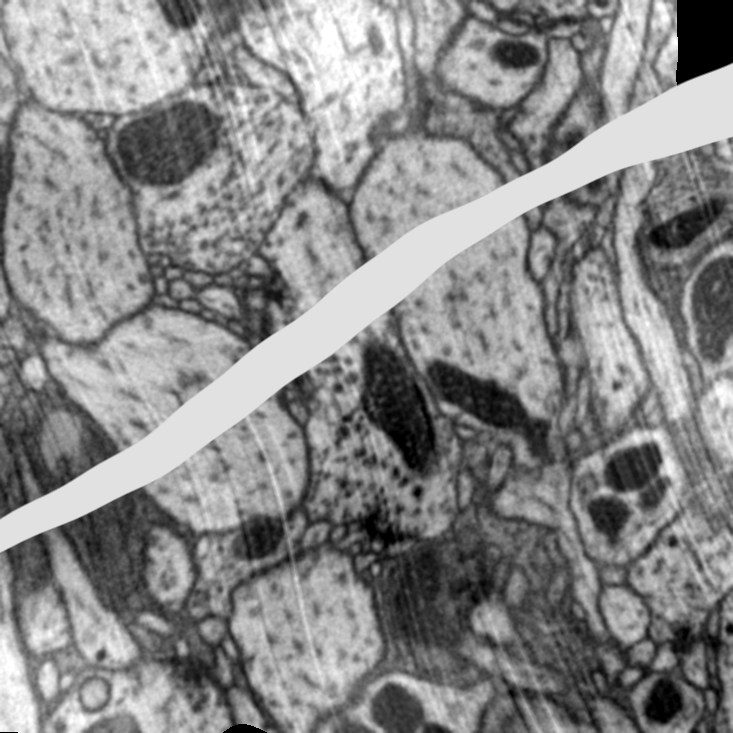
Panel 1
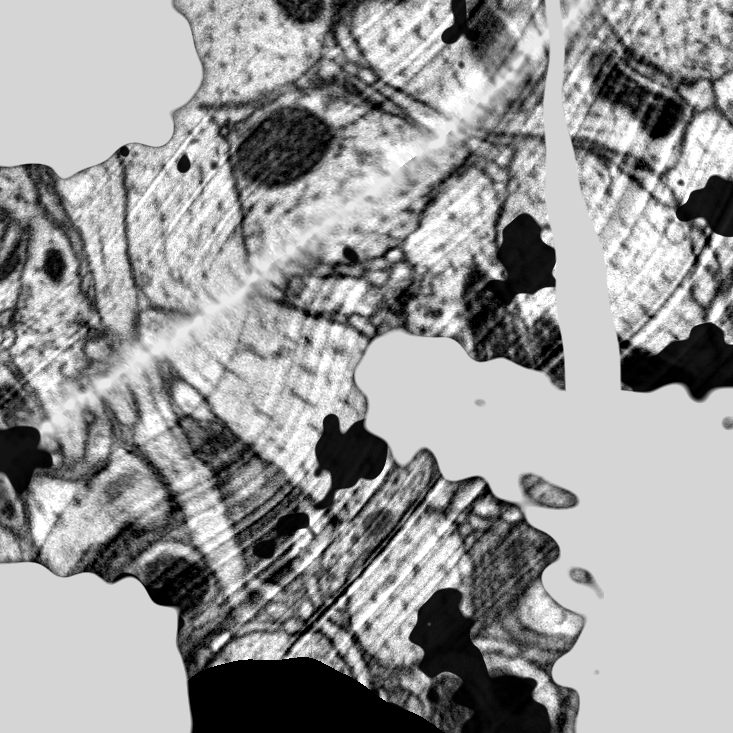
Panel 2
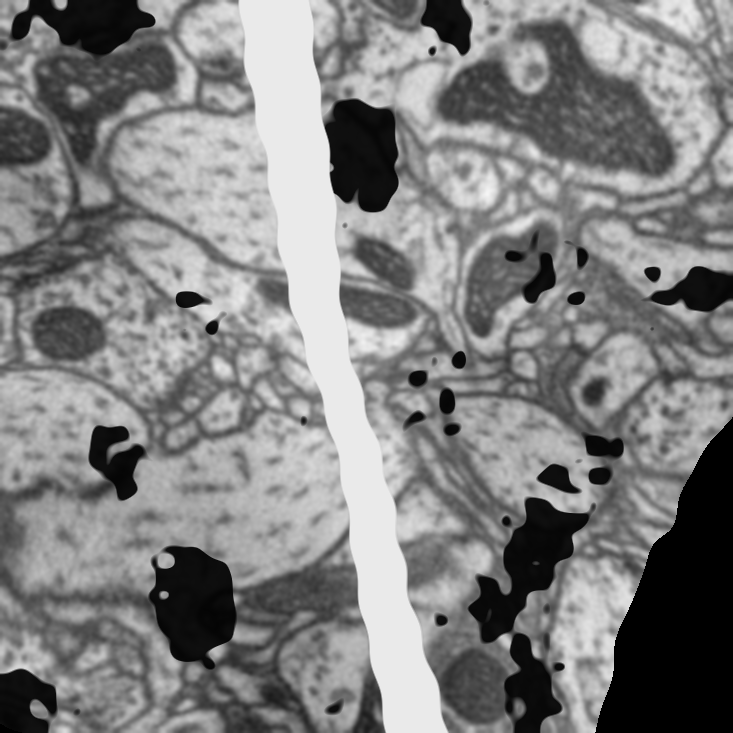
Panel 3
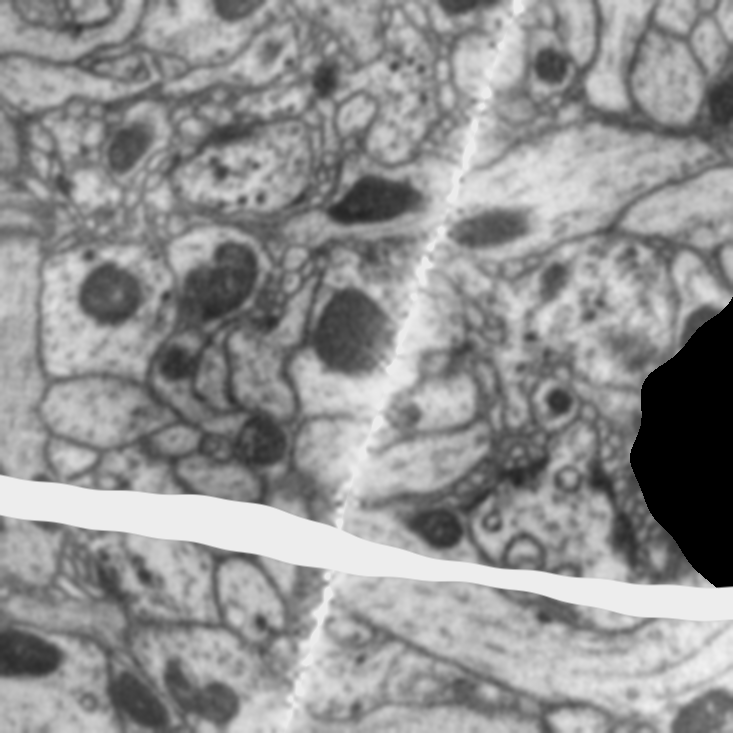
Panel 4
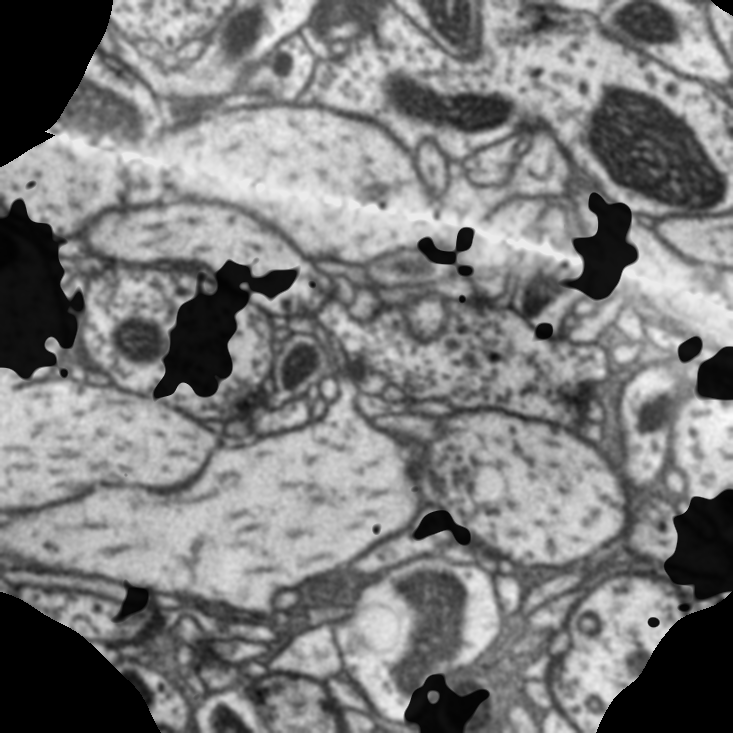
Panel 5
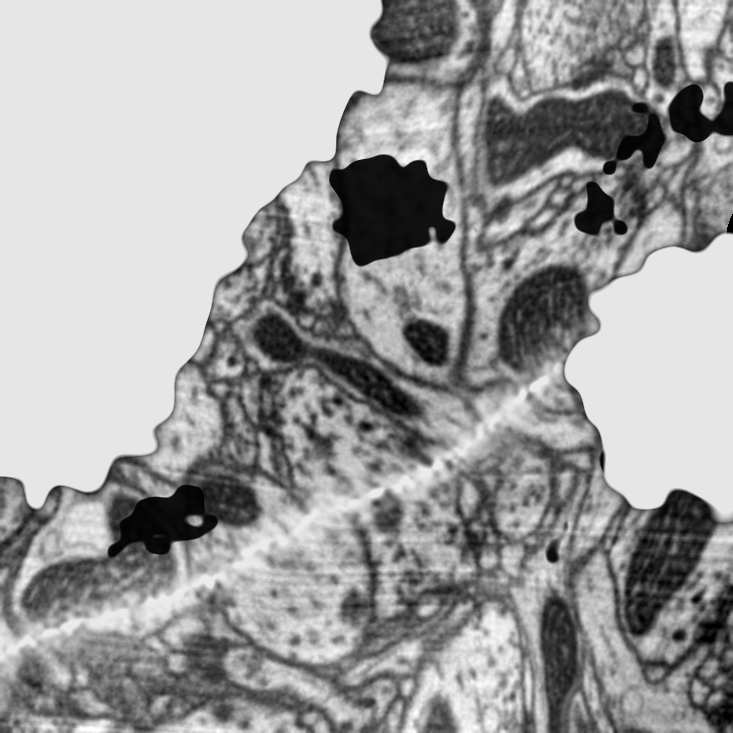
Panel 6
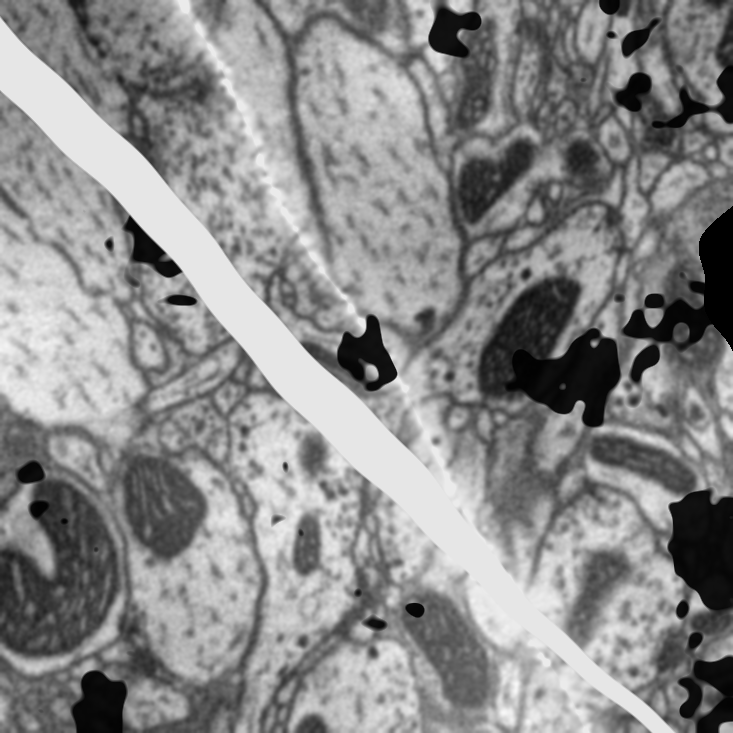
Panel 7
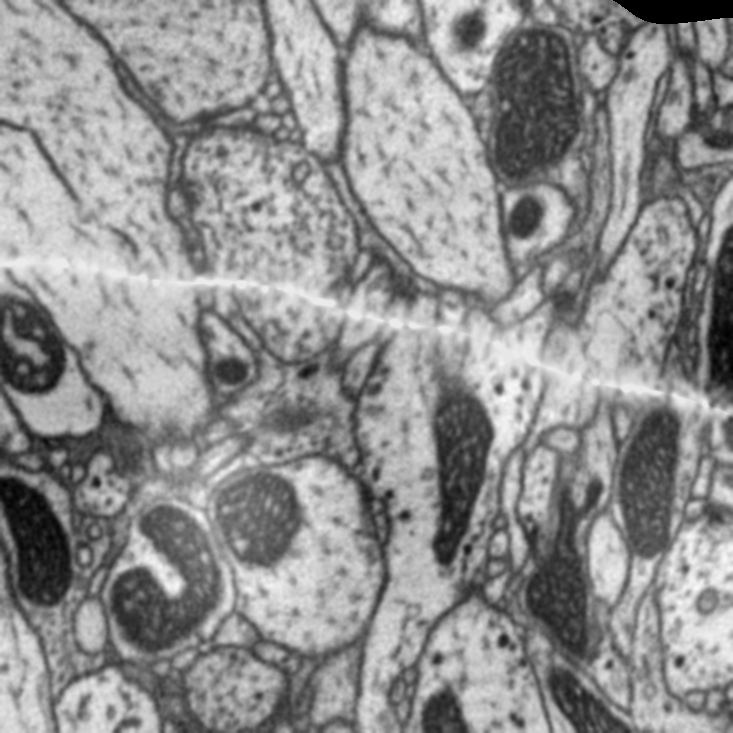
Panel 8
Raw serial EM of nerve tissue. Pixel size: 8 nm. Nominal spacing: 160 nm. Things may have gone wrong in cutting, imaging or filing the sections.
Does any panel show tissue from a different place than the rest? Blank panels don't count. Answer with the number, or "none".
4

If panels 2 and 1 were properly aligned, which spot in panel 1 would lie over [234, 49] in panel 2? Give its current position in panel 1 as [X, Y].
[112, 49]

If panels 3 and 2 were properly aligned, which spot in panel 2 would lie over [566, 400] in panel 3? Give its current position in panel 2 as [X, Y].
[469, 566]

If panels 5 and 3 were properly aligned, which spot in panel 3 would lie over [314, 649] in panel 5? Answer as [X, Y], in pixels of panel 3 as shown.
[243, 666]

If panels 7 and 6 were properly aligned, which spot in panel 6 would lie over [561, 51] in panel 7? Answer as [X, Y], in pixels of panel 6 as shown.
[586, 11]

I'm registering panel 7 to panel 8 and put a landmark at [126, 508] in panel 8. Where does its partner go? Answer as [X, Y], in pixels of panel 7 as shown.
[7, 467]

